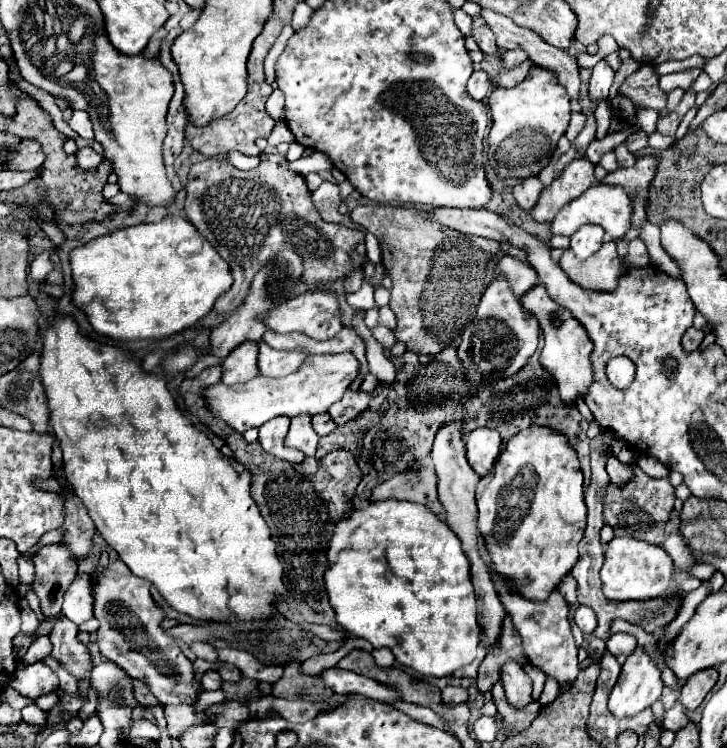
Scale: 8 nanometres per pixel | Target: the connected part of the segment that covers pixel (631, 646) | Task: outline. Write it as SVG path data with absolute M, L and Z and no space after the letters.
M619 632L619 634L613 634L609 640L607 640L607 650L613 652L613 656L617 658L619 664L623 664L627 660L627 656L631 652L635 652L637 648L637 638L633 634L625 634L625 632Z

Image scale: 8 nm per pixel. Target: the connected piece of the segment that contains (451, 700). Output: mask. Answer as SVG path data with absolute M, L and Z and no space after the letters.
M447 686L445 690L441 690L443 702L445 704L461 704L467 702L467 690L461 686Z

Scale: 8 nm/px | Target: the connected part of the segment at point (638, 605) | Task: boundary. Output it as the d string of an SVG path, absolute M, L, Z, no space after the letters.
M671 586L667 588L667 592L663 592L663 596L657 596L655 600L621 602L619 620L641 626L649 634L657 634L679 614L681 598L683 598L683 592Z

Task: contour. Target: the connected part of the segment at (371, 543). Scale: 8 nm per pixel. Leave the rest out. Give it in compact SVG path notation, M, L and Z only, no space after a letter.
M383 500L363 510L351 510L335 526L327 548L327 564L325 588L341 628L357 638L365 638L373 648L389 648L399 664L421 674L449 676L473 662L481 640L481 626L477 624L469 560L455 532L429 508L405 500Z

